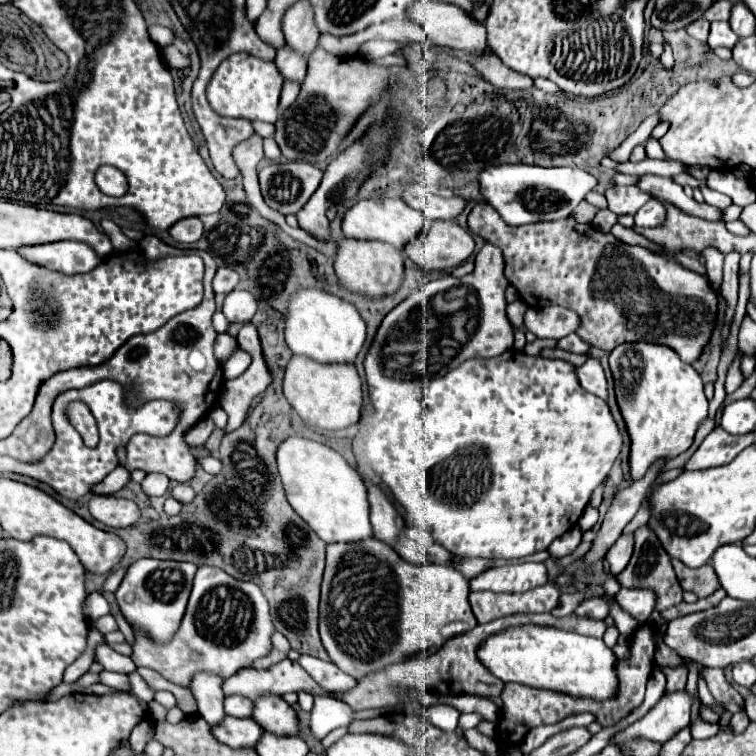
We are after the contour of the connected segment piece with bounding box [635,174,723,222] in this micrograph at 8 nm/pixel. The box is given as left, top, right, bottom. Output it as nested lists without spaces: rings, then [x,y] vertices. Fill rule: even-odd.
[[[645,174],[637,180],[635,184],[637,188],[645,190],[651,198],[657,198],[661,202],[673,204],[675,208],[679,208],[685,214],[703,218],[703,220],[713,220],[713,222],[723,222],[723,210],[709,206],[709,204],[699,204],[693,198],[689,198],[683,188],[673,182],[671,178],[661,178],[661,176],[653,176],[653,174]]]

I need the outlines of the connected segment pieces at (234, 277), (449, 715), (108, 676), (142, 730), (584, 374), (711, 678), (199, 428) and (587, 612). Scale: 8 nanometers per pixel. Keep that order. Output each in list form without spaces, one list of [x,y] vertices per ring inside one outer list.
[[[223,266],[223,268],[217,270],[217,274],[215,274],[215,278],[213,278],[213,290],[215,290],[215,292],[229,294],[231,290],[235,290],[237,282],[239,282],[239,274],[237,274],[235,270]]]
[[[446,704],[429,706],[423,710],[423,716],[437,728],[445,730],[445,732],[453,732],[457,728],[457,720],[459,720],[459,712]]]
[[[101,672],[99,674],[99,682],[105,684],[105,686],[113,686],[113,688],[119,688],[121,692],[129,692],[129,682],[127,682],[127,676],[125,674],[115,674],[115,672]]]
[[[151,720],[139,722],[139,726],[135,726],[133,732],[131,732],[131,736],[129,736],[131,748],[133,748],[135,752],[141,752],[141,750],[145,748],[145,744],[147,744],[149,740],[153,740],[153,736],[155,736],[155,722],[151,722]]]
[[[589,356],[587,362],[577,368],[577,376],[579,376],[581,386],[587,392],[591,392],[591,394],[607,400],[607,376],[603,372],[603,366],[601,366],[599,358]]]
[[[707,668],[703,676],[705,676],[707,688],[709,688],[711,696],[717,700],[717,704],[725,706],[725,704],[731,704],[733,702],[737,706],[743,706],[741,694],[727,684],[727,678],[725,678],[723,670],[719,670],[719,668]]]
[[[209,416],[201,418],[201,422],[197,422],[197,426],[193,426],[193,428],[185,434],[185,436],[187,436],[187,442],[189,442],[191,446],[203,446],[203,444],[207,442],[209,434],[213,432],[213,428],[215,428],[215,424],[213,424],[213,420],[211,420]]]
[[[589,598],[589,600],[583,600],[583,602],[573,610],[573,616],[587,616],[587,618],[603,620],[603,618],[609,616],[609,608],[607,608],[605,600],[601,600],[601,598]]]

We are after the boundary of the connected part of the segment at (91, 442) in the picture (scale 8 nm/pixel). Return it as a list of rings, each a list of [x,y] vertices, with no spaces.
[[[79,401],[72,402],[67,408],[71,424],[77,428],[77,432],[83,436],[87,446],[95,446],[99,442],[96,420],[88,406]]]

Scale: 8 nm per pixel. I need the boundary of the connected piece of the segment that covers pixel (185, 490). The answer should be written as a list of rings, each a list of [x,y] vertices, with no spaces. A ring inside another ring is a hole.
[[[177,484],[177,486],[171,490],[171,496],[173,496],[175,500],[179,500],[181,504],[191,504],[193,498],[195,498],[195,492],[193,492],[193,488],[187,486],[187,484]]]

